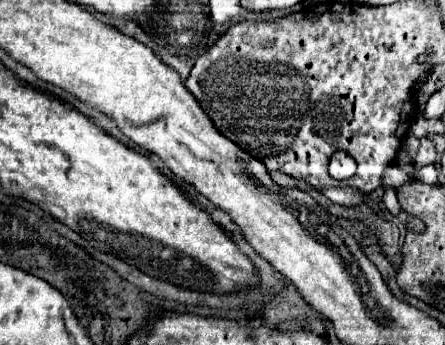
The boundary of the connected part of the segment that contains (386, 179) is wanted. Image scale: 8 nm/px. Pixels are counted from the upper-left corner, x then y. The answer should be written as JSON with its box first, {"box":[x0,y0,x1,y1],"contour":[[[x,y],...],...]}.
{"box":[383,166,413,188],"contour":[[[391,166],[391,168],[387,168],[387,172],[383,174],[383,186],[399,188],[399,184],[407,184],[407,180],[413,180],[413,178],[407,176],[399,166]]]}

